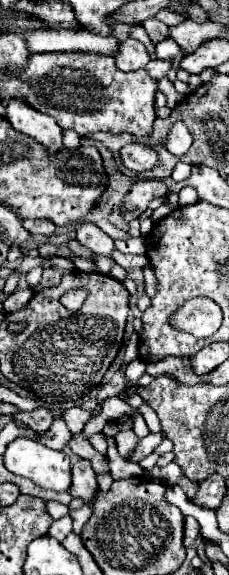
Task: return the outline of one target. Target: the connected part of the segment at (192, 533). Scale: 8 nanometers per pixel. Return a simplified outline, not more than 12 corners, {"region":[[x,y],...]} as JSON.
{"region":[[194,517],[184,525],[184,545],[190,547],[200,537],[200,525]]}

